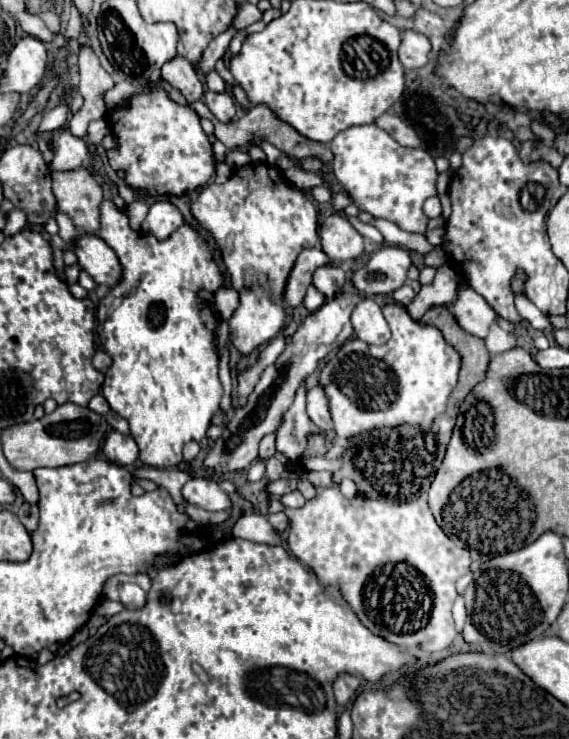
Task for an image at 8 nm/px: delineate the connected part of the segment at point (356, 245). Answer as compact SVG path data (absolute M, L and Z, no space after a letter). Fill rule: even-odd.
M332 213L324 219L320 227L320 243L334 263L344 263L364 253L364 237L346 217L340 217L340 213Z

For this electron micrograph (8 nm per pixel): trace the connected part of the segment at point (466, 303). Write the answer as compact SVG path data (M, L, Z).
M458 285L458 297L452 305L448 305L448 311L456 317L464 331L480 339L488 337L488 329L498 319L498 313L488 305L488 301L468 285Z

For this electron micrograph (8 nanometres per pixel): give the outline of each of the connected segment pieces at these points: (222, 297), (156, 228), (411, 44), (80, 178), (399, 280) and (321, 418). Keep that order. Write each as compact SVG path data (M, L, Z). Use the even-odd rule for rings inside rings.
M222 287L216 291L216 309L222 315L224 321L230 319L230 315L236 311L236 307L240 305L240 293L234 287Z
M158 199L150 207L148 217L144 219L142 227L144 227L144 231L154 233L158 239L166 239L182 223L184 223L184 215L180 213L180 209L166 199Z
M404 31L402 33L402 45L400 45L400 61L406 69L420 69L430 61L432 45L428 37L414 33L414 31Z
M52 169L52 189L58 201L58 209L70 215L80 231L98 231L98 205L102 201L102 187L98 185L92 169Z
M382 247L380 251L376 251L368 259L368 263L364 267L360 267L352 273L352 285L360 293L366 293L366 295L390 295L394 289L398 289L406 281L406 273L408 273L410 265L412 265L412 261L410 261L410 255L408 255L406 249L402 249L402 247Z
M314 387L314 389L308 391L308 395L306 395L306 411L308 411L308 417L312 419L312 423L318 425L322 431L328 429L324 425L332 425L330 411L328 411L328 401L326 401L326 395L324 395L322 387Z

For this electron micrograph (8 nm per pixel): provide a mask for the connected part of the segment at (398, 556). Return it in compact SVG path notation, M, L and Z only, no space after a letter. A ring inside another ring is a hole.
M332 485L306 501L300 509L286 509L290 519L288 547L300 563L310 567L320 583L338 585L358 619L376 635L396 643L402 649L420 647L424 651L442 651L456 637L452 603L456 599L456 581L470 571L468 549L454 545L434 521L428 503L418 499L404 505L364 499L362 495L346 499L338 485Z

